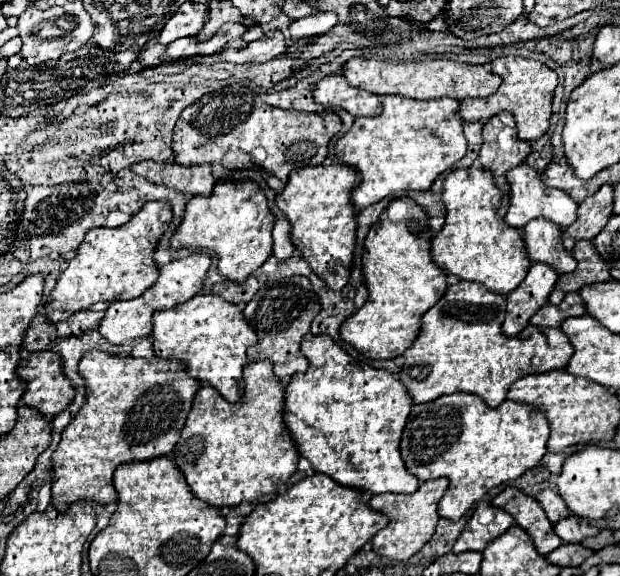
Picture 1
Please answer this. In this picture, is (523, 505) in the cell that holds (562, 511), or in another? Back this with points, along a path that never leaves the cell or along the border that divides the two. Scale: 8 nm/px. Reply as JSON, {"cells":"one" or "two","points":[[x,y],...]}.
{"cells":"two","points":[[535,498],[538,500],[538,503],[540,503],[540,505],[544,508],[544,511],[546,512],[546,515],[548,516],[550,523],[553,524]]}

